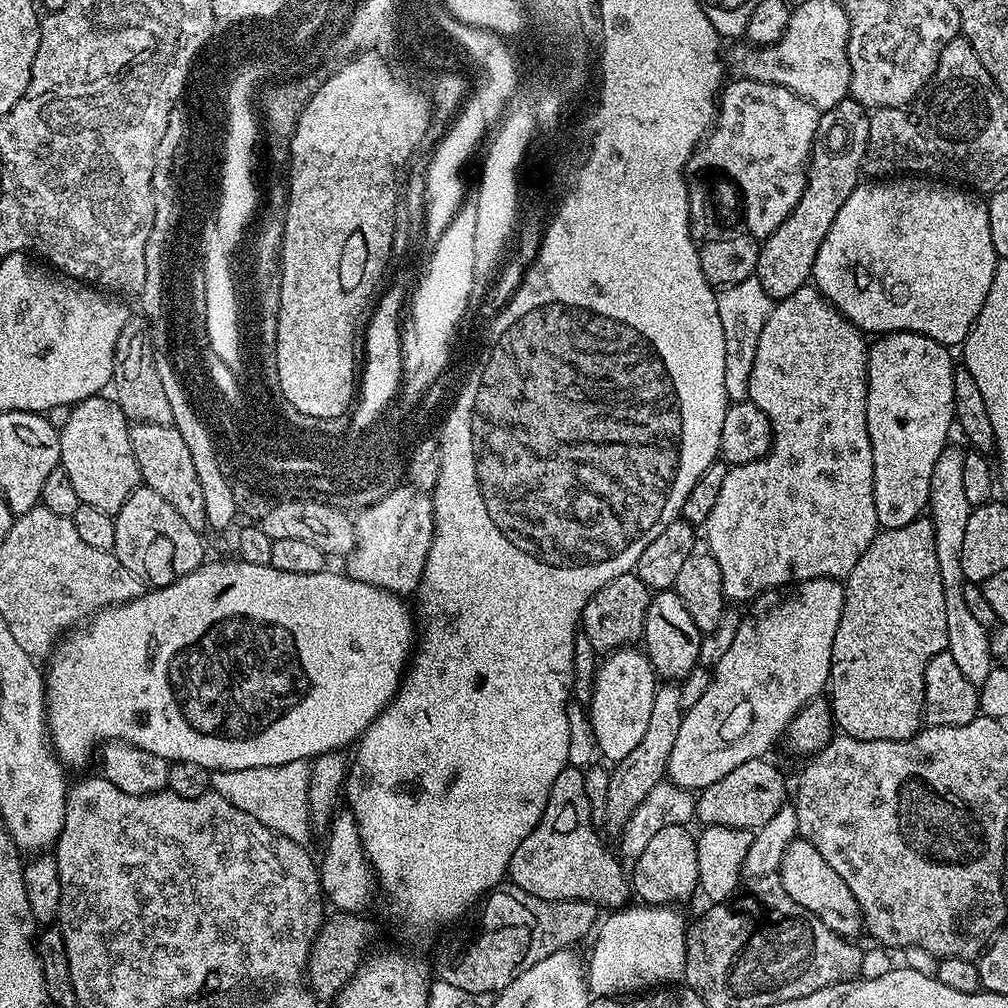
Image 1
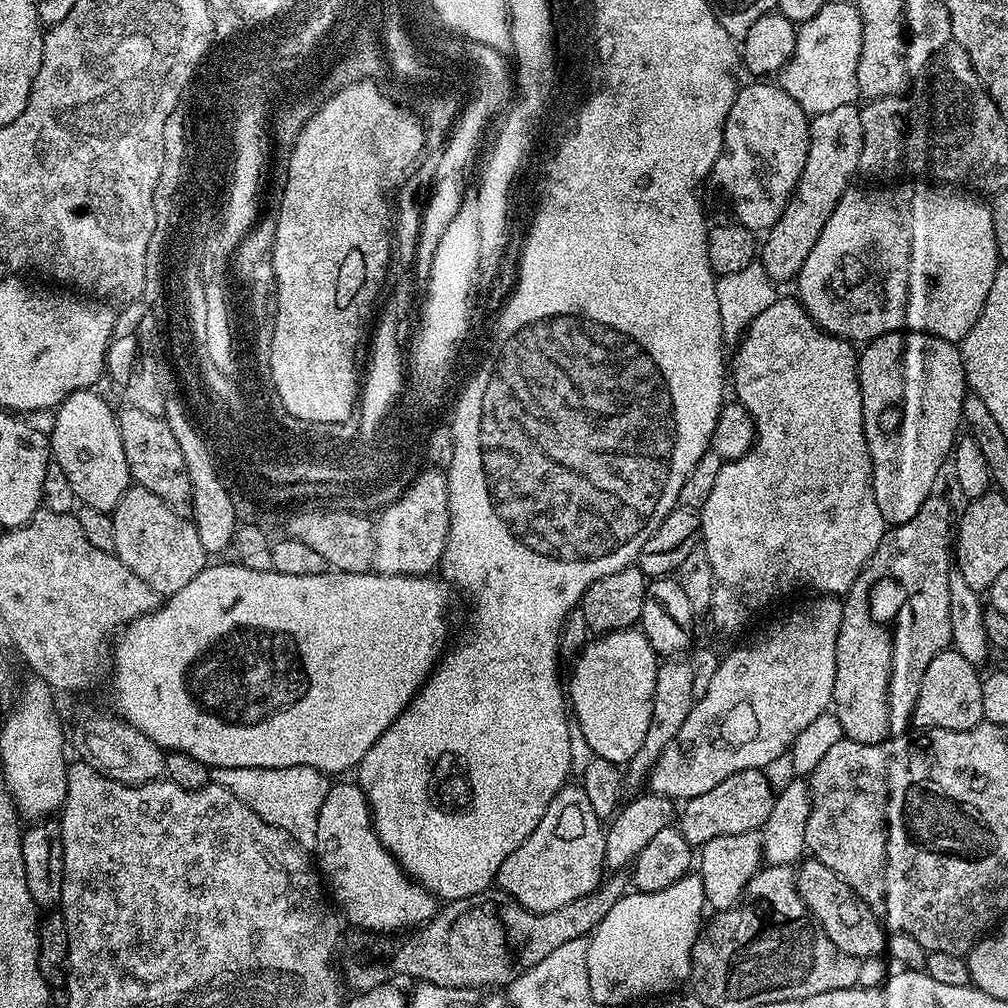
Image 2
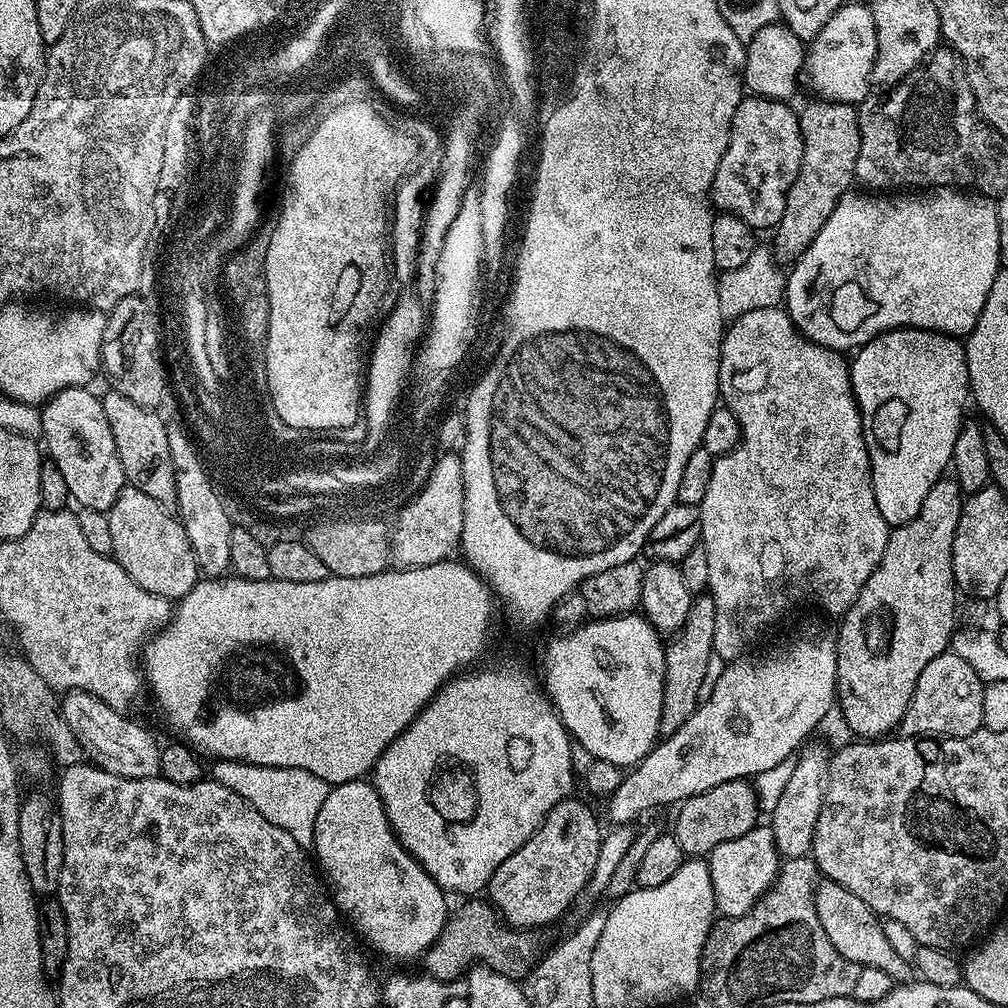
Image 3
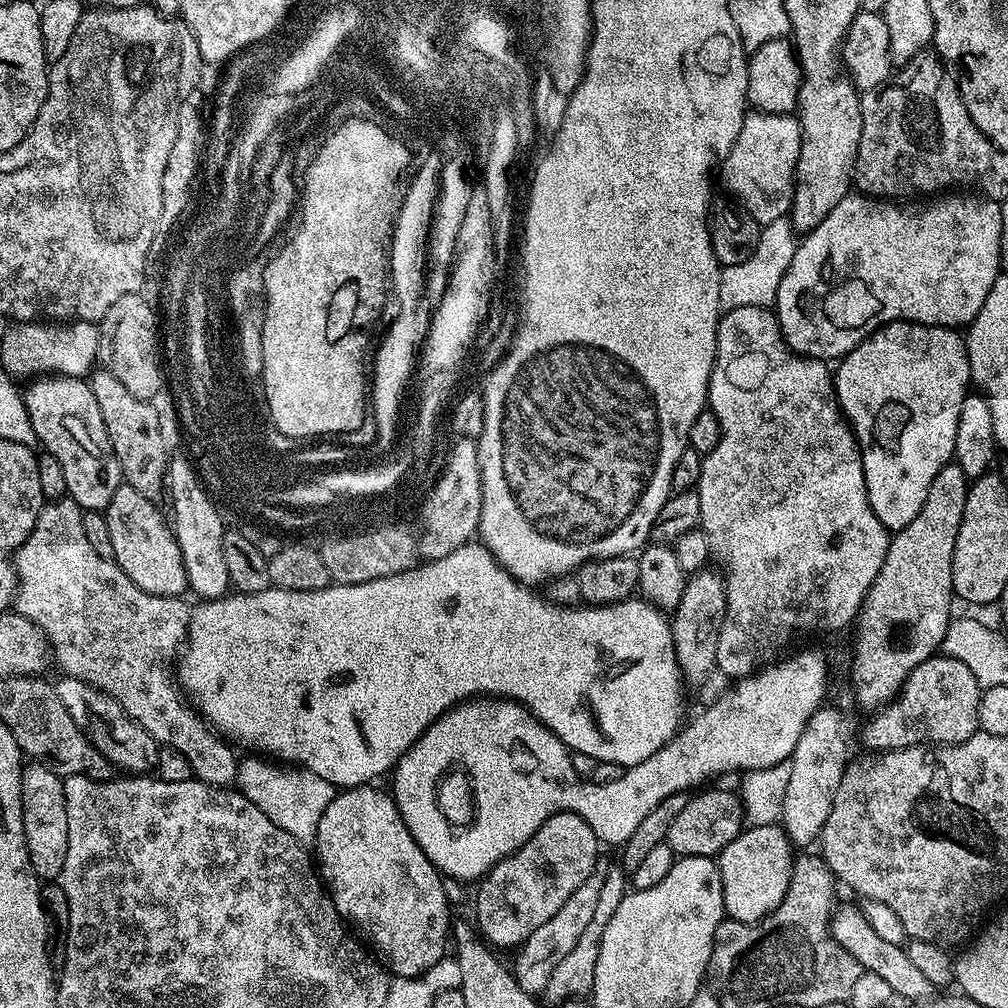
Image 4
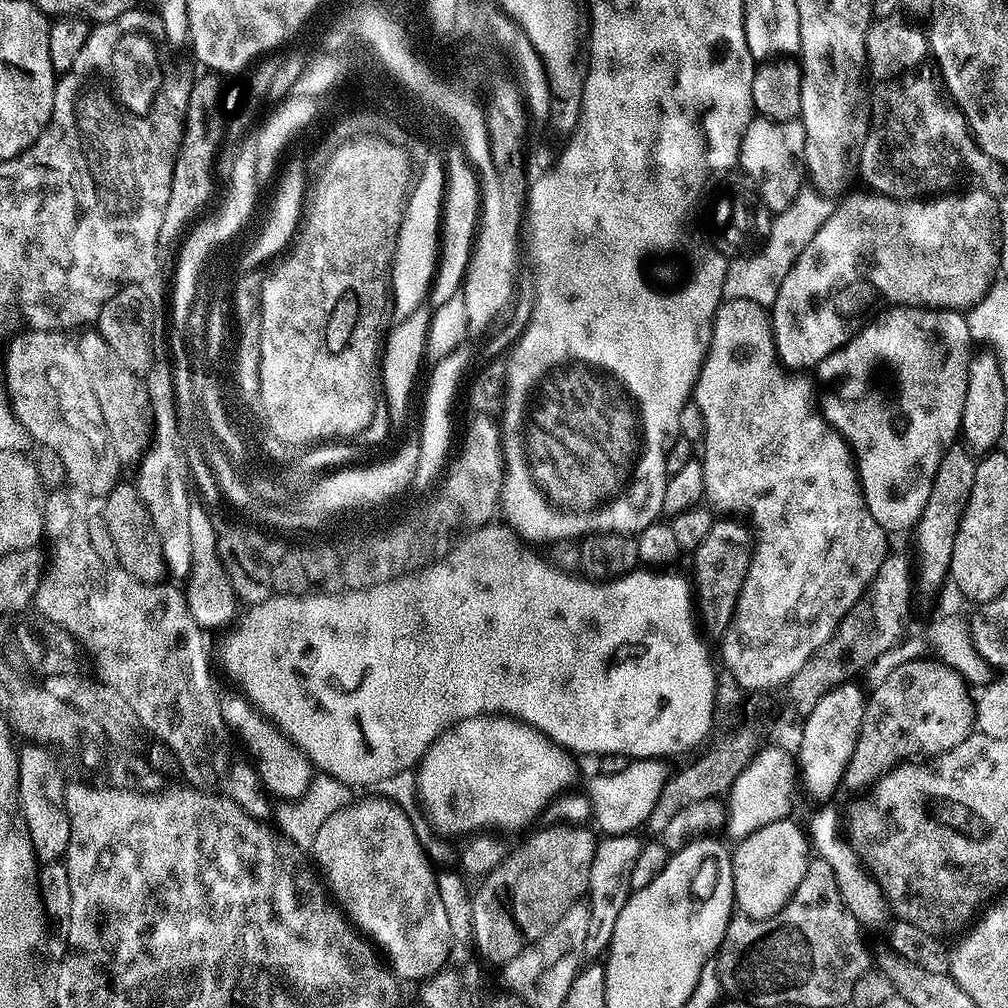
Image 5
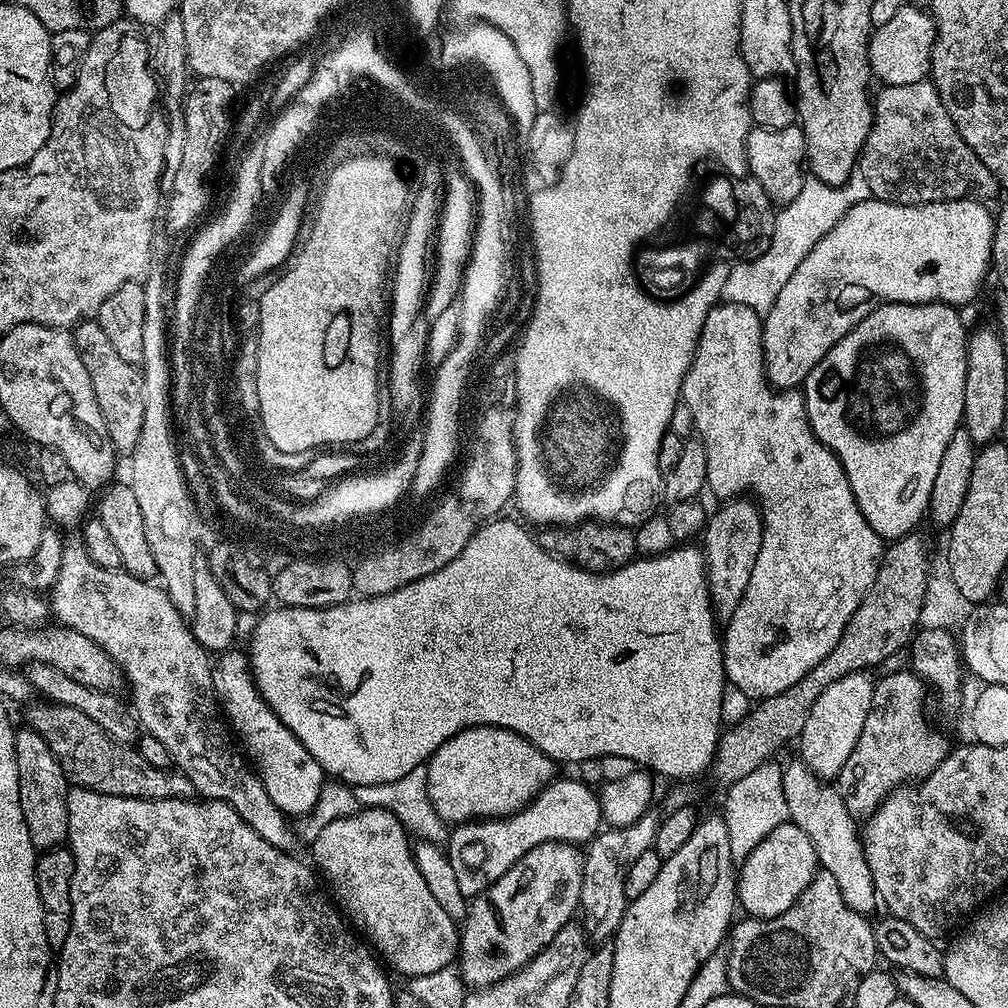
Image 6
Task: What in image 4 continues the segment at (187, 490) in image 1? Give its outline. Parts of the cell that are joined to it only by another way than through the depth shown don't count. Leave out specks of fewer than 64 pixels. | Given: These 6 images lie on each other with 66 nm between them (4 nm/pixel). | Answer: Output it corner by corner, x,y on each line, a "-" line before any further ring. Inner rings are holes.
106,370
93,371
90,383
94,398
98,398
98,410
102,410
102,422
106,422
110,446
114,446
114,454
120,463
123,483
134,486
134,490
148,500
159,501
160,492
162,496
166,488
170,459
170,451
164,445
164,432
160,429
162,418
149,401
134,398
134,394
130,394
130,390
126,390
126,386
122,386
122,382
118,382
118,378

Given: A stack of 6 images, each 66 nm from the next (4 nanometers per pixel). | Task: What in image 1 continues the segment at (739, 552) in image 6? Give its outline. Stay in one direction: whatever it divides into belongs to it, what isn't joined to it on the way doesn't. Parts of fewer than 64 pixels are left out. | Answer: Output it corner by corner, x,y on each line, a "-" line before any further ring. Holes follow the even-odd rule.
672,682
661,683
654,694
654,706
650,706
650,722
646,722
646,734
642,734
642,742
638,742
638,746
634,746
634,750
630,750
626,758
611,765
604,815
608,828
623,828
630,814
638,810
642,798
646,798
646,794
650,794
650,790
654,790
654,786
658,786
665,779
670,750
674,750
674,742
678,739
678,726
682,726
685,711
679,687

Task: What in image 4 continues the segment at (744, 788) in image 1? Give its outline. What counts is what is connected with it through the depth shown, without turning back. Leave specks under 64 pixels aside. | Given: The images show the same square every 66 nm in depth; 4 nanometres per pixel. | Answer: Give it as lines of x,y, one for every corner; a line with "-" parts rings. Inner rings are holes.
711,788
697,791
688,799
686,806
682,806
678,818
674,818
674,822
670,822
666,843
677,857
719,857
727,844
734,842
734,838
738,838
738,834
743,832
746,827
744,804
739,795
735,791
727,792
724,788
-
708,790
709,792
704,792

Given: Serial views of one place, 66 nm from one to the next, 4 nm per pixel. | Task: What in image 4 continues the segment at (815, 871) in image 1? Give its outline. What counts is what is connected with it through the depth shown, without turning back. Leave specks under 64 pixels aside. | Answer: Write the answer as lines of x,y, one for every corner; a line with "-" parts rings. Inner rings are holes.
841,903
832,914
832,936
859,962
863,971
878,974
886,978
893,997
904,1000
921,1000
927,1002
933,999
934,986
917,968
910,963
907,951
894,942
885,942
866,922
863,907

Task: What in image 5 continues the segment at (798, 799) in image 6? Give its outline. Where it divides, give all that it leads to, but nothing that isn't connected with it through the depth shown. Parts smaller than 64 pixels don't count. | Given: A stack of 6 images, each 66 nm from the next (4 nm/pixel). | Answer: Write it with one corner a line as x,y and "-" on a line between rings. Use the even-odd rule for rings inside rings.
822,806
816,818
807,826
806,832
810,837
811,847
814,849
815,855
826,861
834,870
834,878
838,882
838,890
842,894
842,902
846,906
846,910
856,920
856,923
868,928
883,929
885,925
893,919
894,913
888,900
884,896
884,891
878,886
878,882
874,877
869,875
867,869
861,864
857,854
851,848
851,845
842,835
842,820
836,817
836,812
832,806

